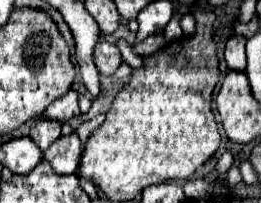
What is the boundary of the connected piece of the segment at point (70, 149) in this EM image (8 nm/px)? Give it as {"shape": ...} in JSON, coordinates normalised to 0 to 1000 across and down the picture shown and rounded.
{"shape":[[[268,660],[222,680],[169,749],[169,778],[222,857],[291,857],[291,828],[307,808],[307,759],[314,759],[314,700],[299,660]]]}

